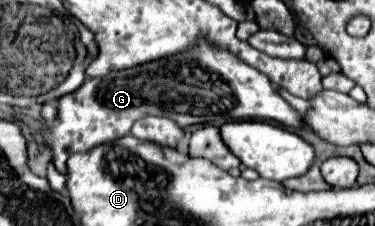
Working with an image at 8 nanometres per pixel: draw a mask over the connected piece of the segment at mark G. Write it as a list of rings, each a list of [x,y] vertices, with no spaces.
[[[201,40],[199,46],[191,52],[171,56],[169,60],[155,60],[155,64],[143,64],[143,68],[127,68],[123,72],[111,72],[103,78],[87,78],[79,90],[65,94],[57,102],[57,124],[49,130],[49,136],[45,140],[45,146],[53,154],[53,166],[57,168],[57,172],[67,174],[65,162],[71,154],[89,152],[101,144],[131,134],[131,126],[143,116],[165,116],[175,120],[181,128],[193,124],[219,126],[229,120],[273,120],[287,128],[307,128],[303,116],[281,98],[277,86],[273,86],[265,74],[257,72],[247,64],[241,64],[241,60],[231,56],[229,52],[217,50]]]

